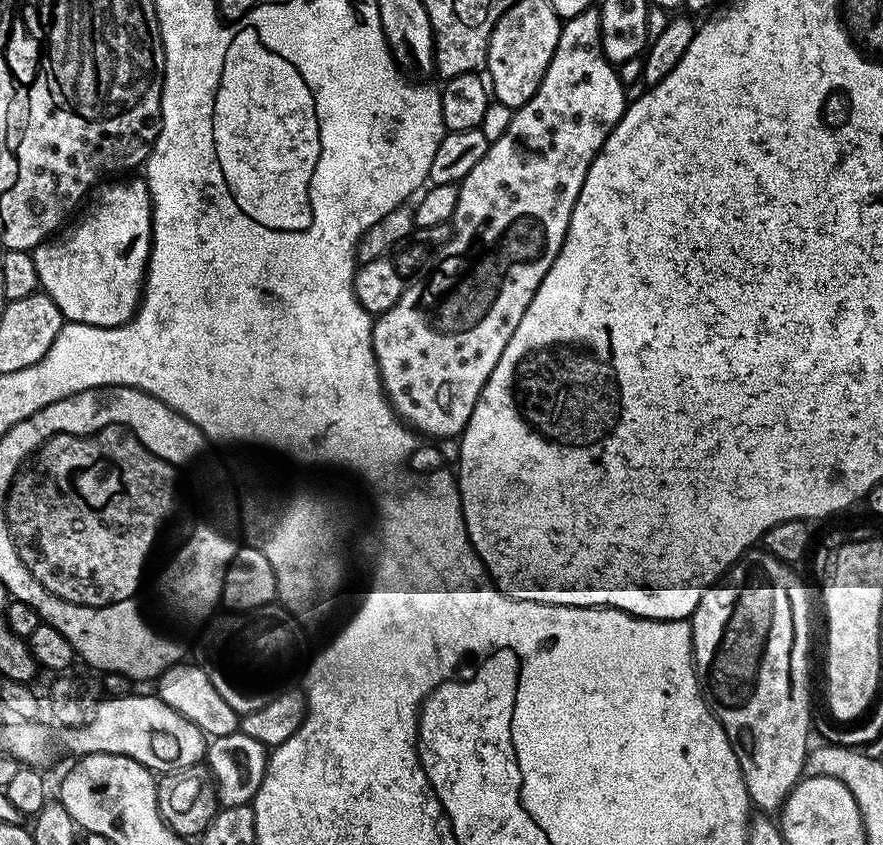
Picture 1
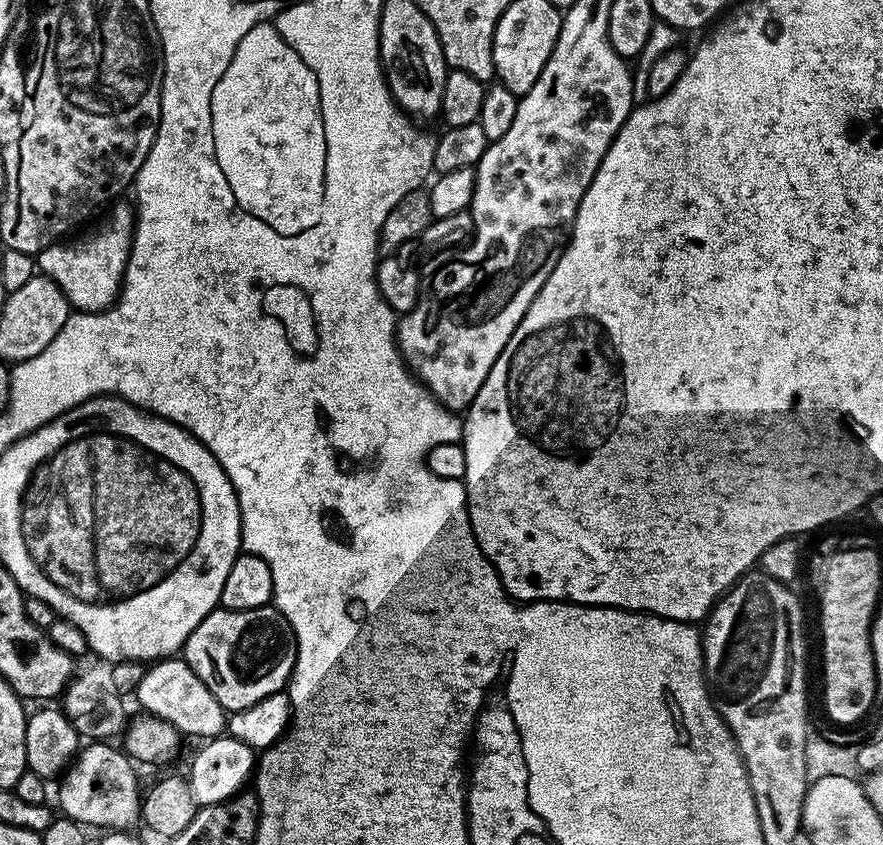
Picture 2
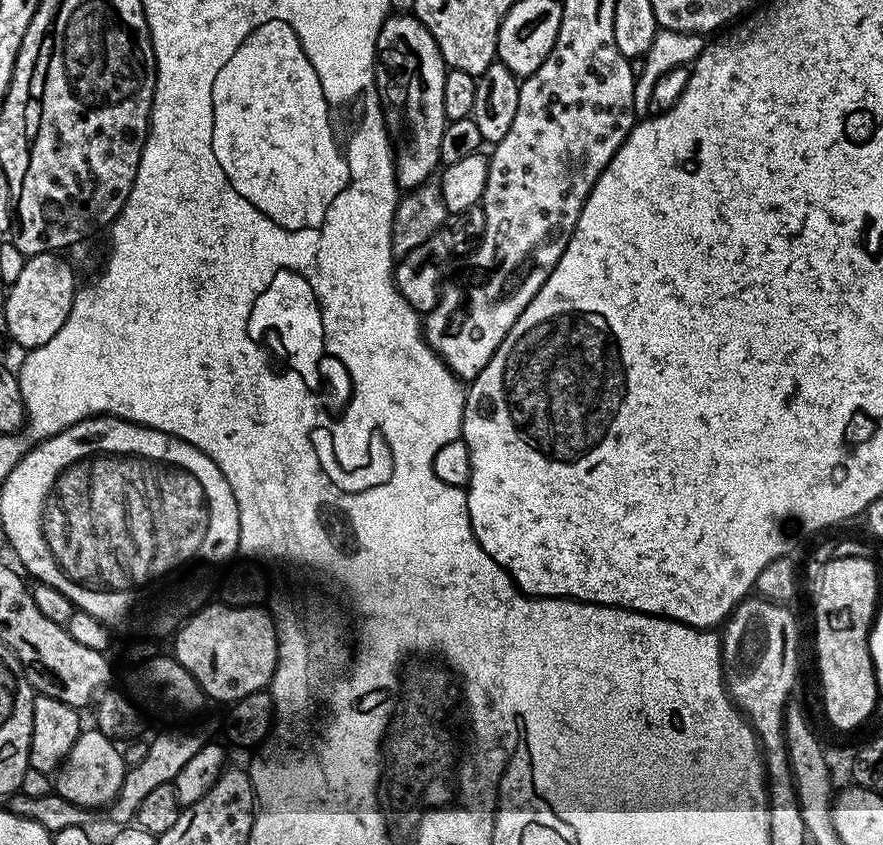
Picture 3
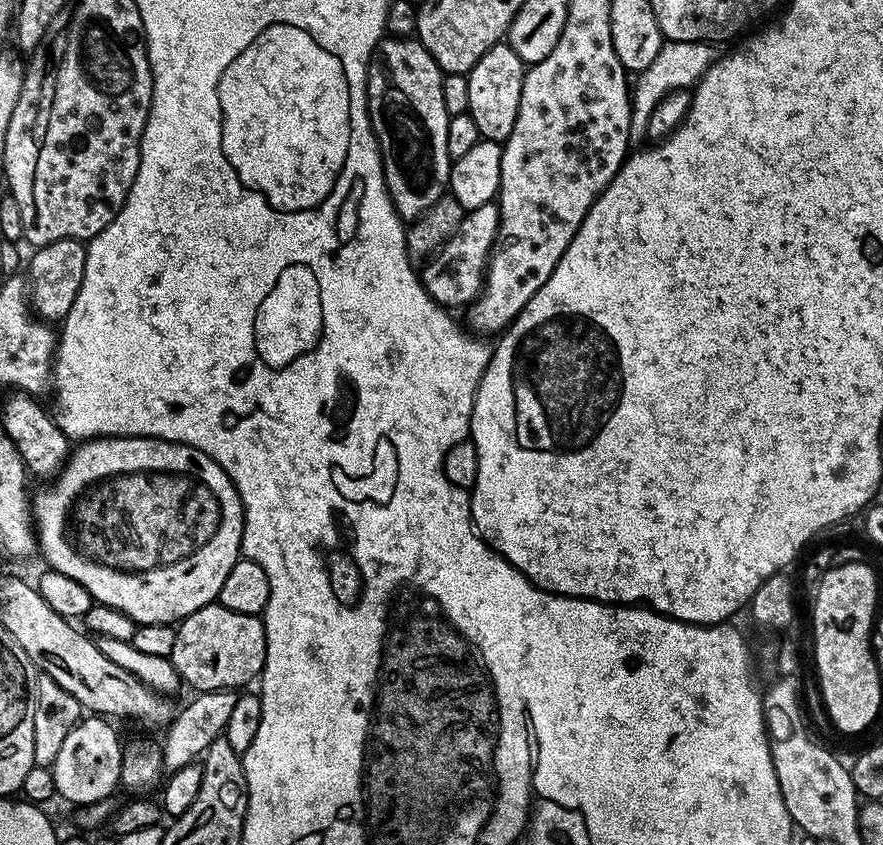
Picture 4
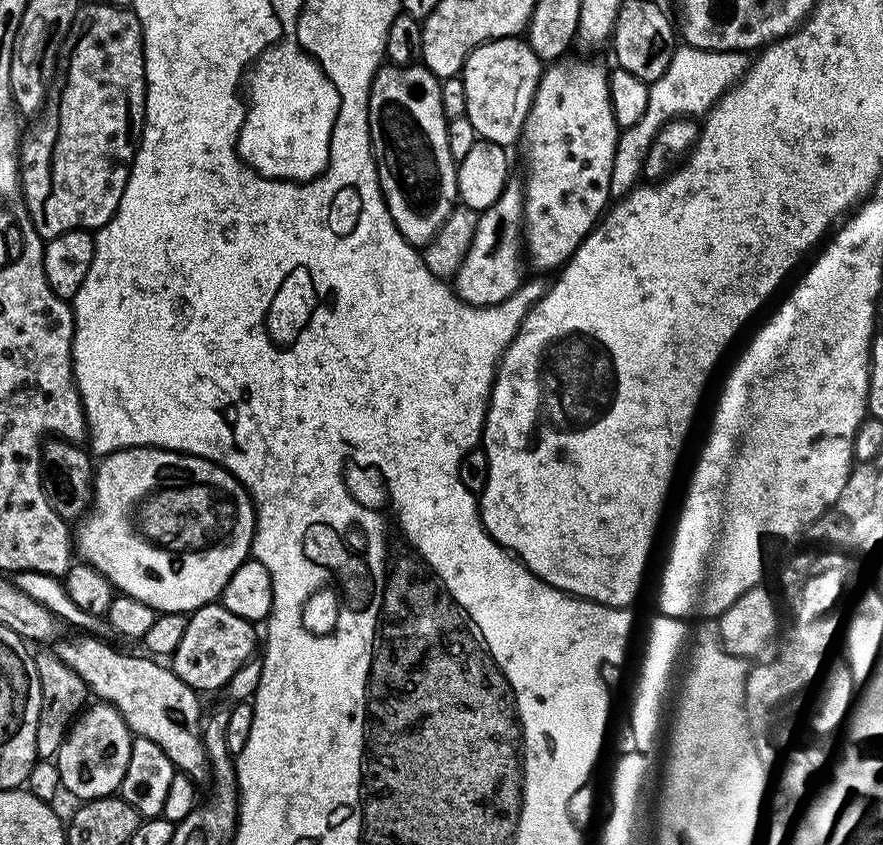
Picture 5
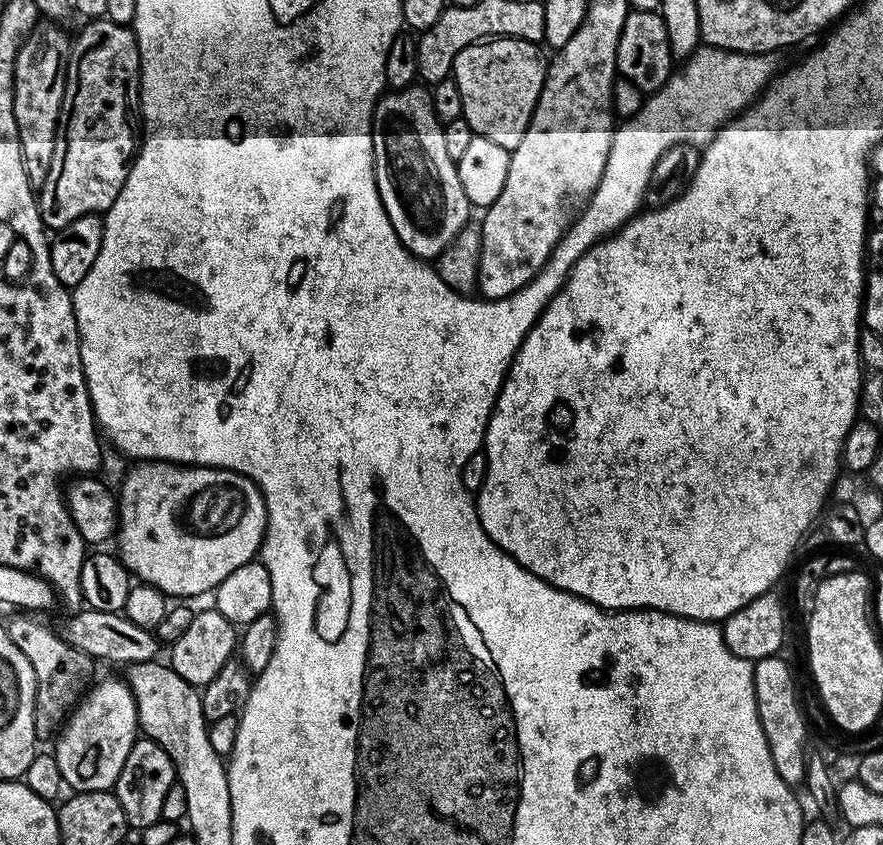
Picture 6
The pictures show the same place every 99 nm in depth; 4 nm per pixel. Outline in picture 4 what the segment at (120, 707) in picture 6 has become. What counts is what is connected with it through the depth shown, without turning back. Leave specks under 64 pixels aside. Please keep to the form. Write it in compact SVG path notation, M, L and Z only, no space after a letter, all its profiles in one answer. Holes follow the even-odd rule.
M92 714L81 719L80 723L74 726L74 730L70 730L70 734L66 734L66 742L62 746L62 751L59 752L58 758L51 767L54 774L56 796L59 799L69 800L72 806L83 806L99 800L107 800L113 795L112 791L117 791L120 783L120 745L122 740L121 737L116 737L115 730L108 724L111 723L107 719Z

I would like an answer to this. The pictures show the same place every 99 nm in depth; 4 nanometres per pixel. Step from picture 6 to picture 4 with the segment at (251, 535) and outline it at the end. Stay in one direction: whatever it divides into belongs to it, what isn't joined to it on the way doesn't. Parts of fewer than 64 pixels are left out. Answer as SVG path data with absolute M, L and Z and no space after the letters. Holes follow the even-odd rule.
M97 436L94 440L77 443L71 449L68 463L60 470L51 486L44 486L40 493L31 497L32 519L36 525L38 552L49 569L58 574L66 574L66 578L74 578L74 582L82 582L92 595L93 601L105 604L122 614L126 614L138 626L146 624L175 625L185 620L190 614L213 603L222 590L222 582L226 582L226 574L241 559L240 543L244 533L244 503L240 501L238 490L232 479L224 473L222 466L215 464L205 452L191 448L185 444L175 444L169 440L159 440L153 436Z

